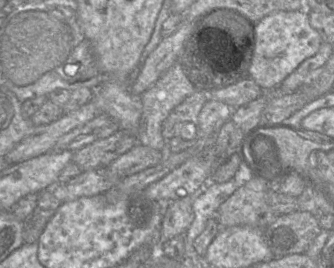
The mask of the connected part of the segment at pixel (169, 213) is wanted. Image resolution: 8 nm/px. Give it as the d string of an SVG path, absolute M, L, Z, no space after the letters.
M189 196L163 205L159 245L175 236L184 236L194 220L191 202L192 197Z

